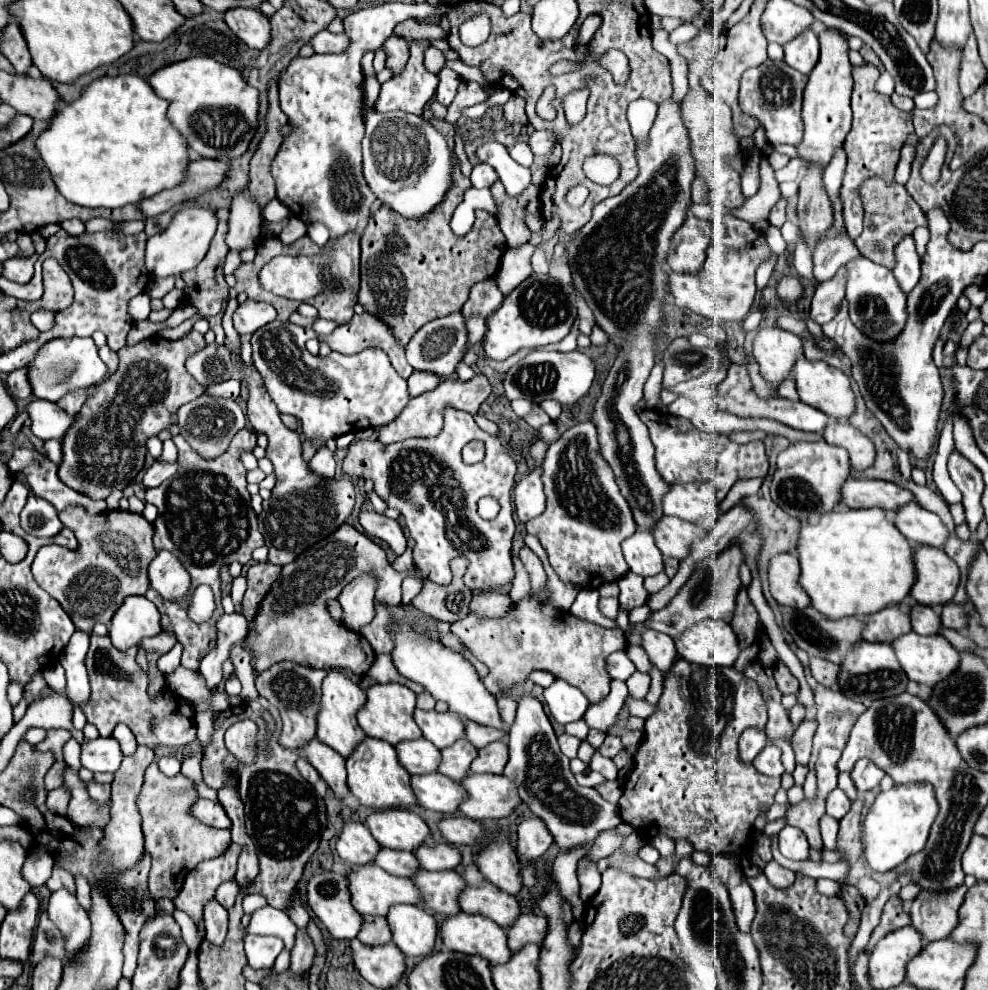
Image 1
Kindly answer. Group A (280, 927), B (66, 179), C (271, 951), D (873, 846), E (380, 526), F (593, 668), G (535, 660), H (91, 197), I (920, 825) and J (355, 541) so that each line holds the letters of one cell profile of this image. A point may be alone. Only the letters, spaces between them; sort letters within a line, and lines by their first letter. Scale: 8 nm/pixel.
A
B H
C
D I
E
F G
J

